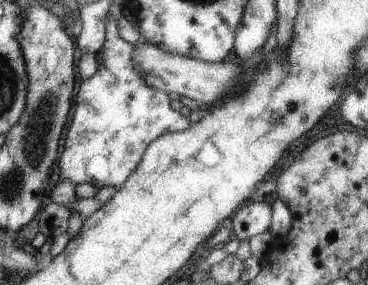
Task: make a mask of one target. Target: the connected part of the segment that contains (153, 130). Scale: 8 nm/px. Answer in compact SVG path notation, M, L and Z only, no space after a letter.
M108 20L106 38L100 51L101 65L78 89L74 114L58 162L59 181L72 181L77 185L88 182L97 189L105 186L120 188L137 169L146 147L158 135L180 132L190 126L185 116L171 111L167 92L145 83L145 76L134 67L135 47L119 37L116 21Z

